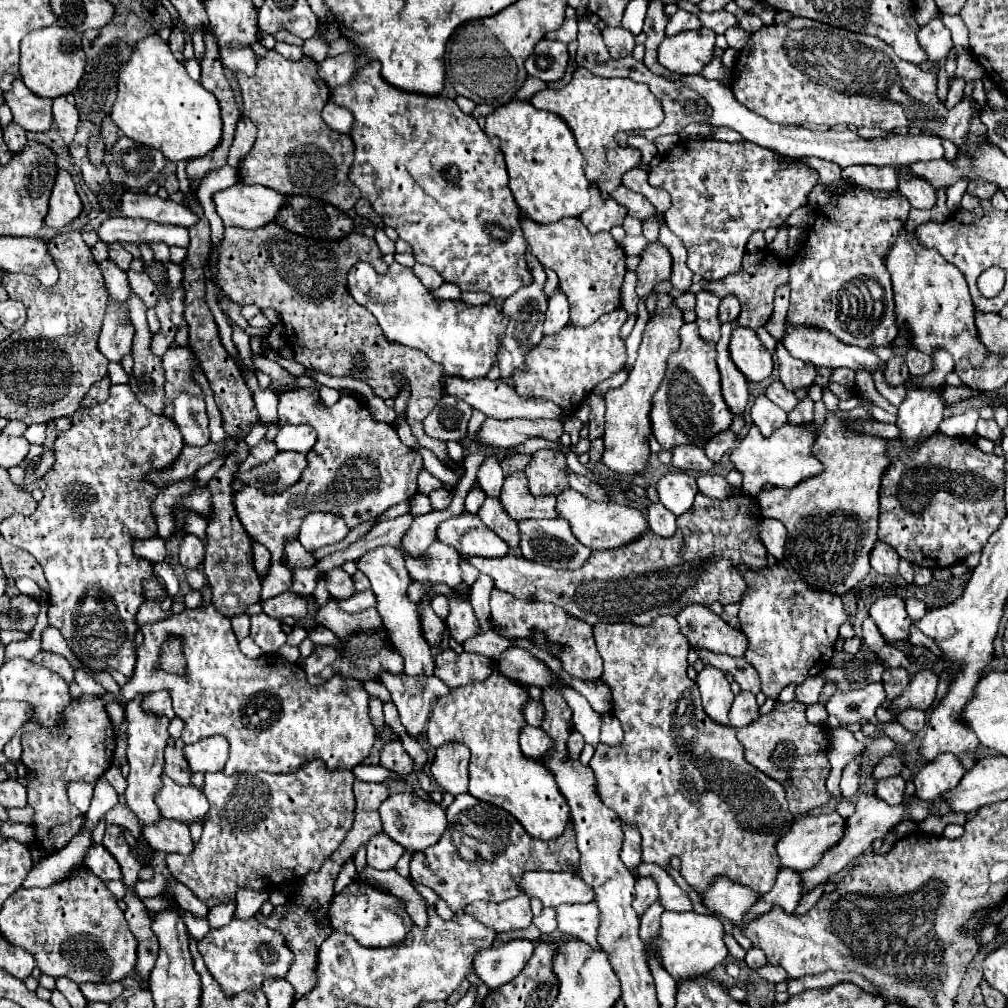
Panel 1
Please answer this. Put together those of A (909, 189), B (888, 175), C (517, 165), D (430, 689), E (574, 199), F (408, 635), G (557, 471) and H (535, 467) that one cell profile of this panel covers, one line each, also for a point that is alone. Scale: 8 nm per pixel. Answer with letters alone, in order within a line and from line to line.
A
B
C E
D
F
G H

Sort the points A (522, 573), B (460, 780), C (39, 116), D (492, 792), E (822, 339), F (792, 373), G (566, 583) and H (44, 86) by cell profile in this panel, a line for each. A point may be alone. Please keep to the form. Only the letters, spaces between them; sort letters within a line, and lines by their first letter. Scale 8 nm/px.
A G
B
C
D
E
F
H

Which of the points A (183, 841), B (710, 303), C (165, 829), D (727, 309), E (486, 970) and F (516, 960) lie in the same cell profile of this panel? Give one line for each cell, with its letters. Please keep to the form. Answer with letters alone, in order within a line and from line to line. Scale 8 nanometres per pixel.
A C
B
D
E F

